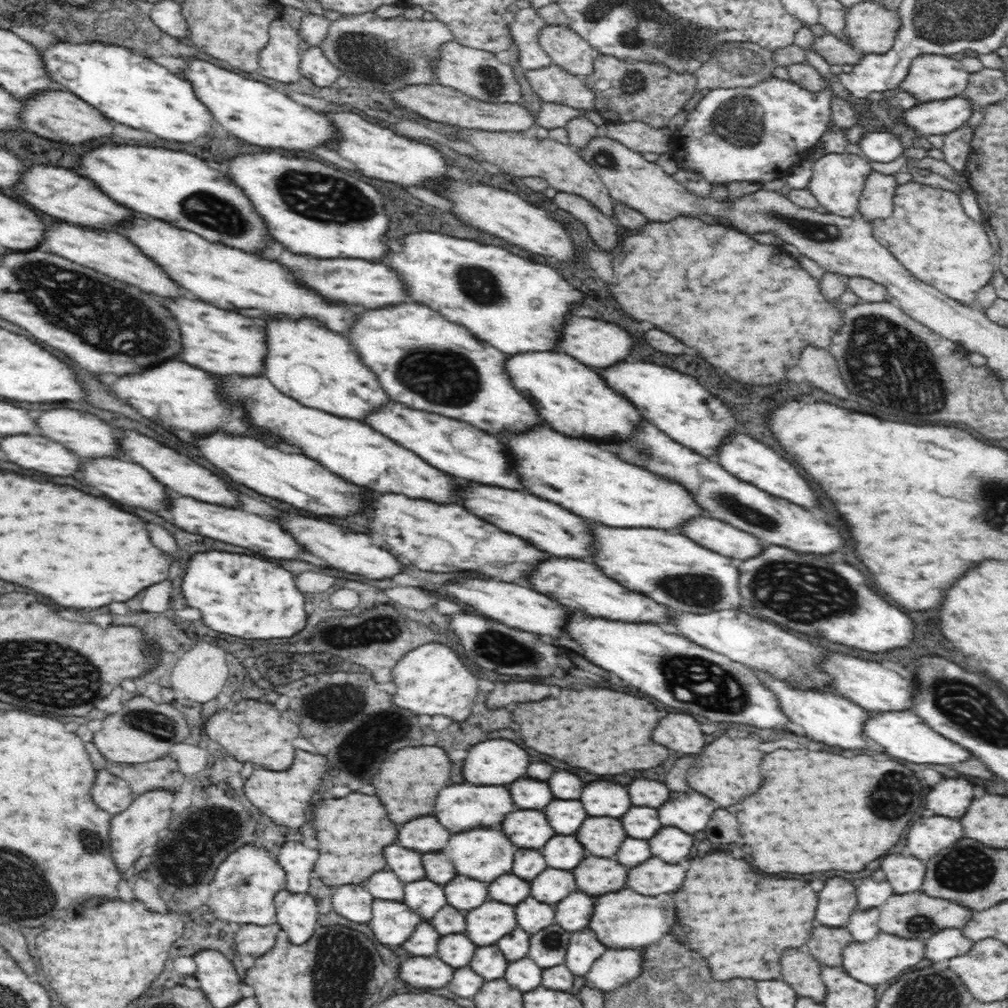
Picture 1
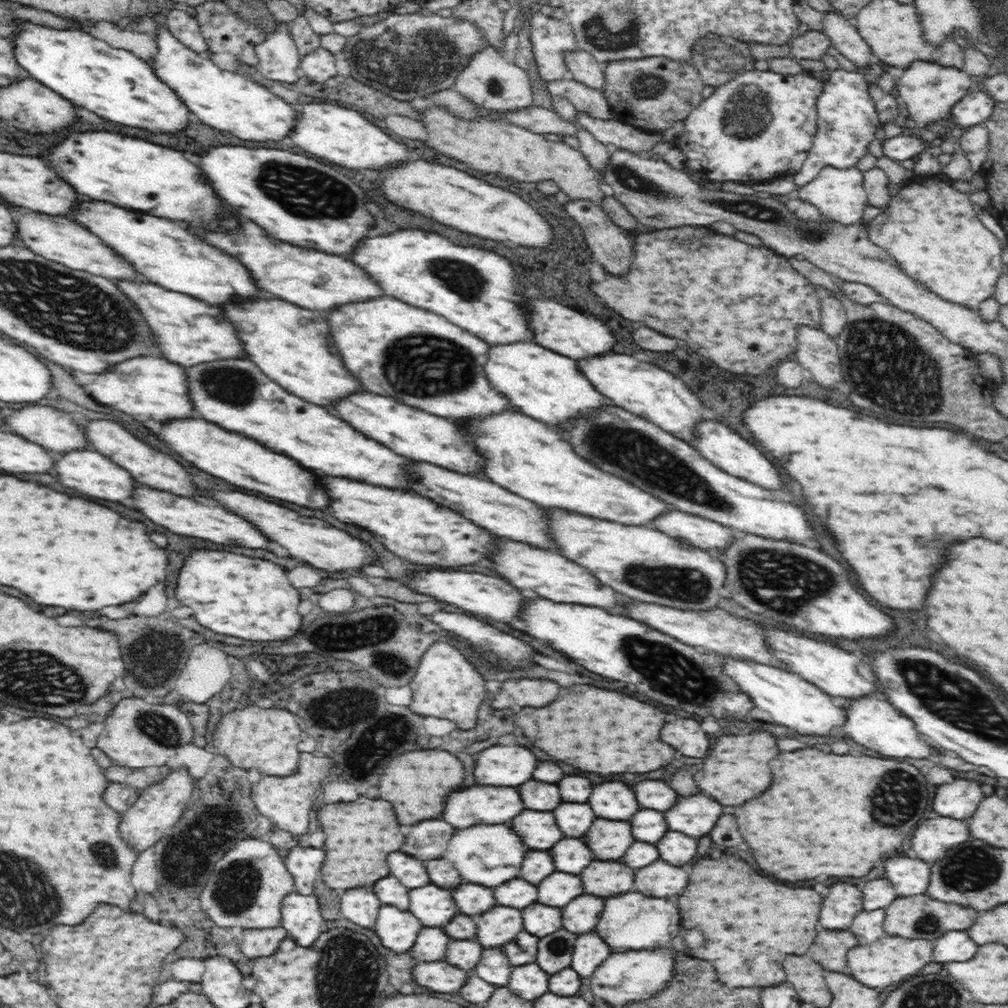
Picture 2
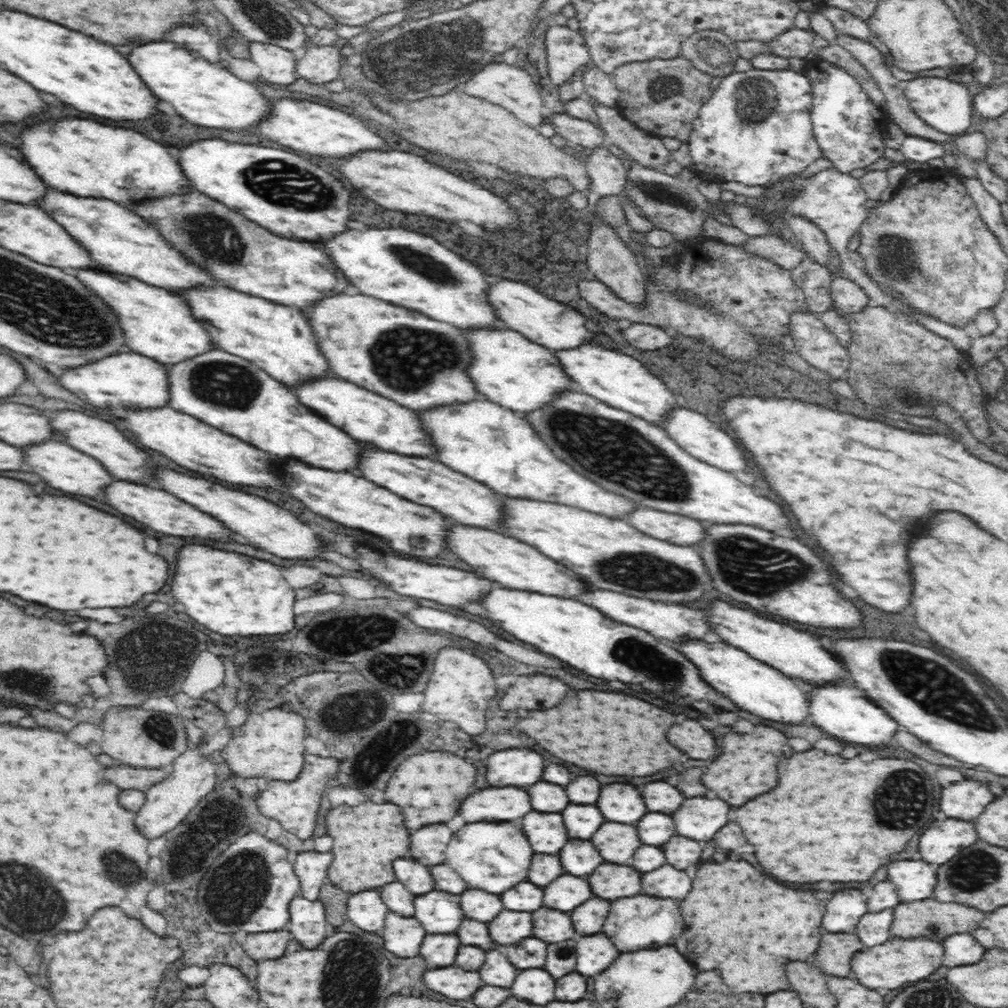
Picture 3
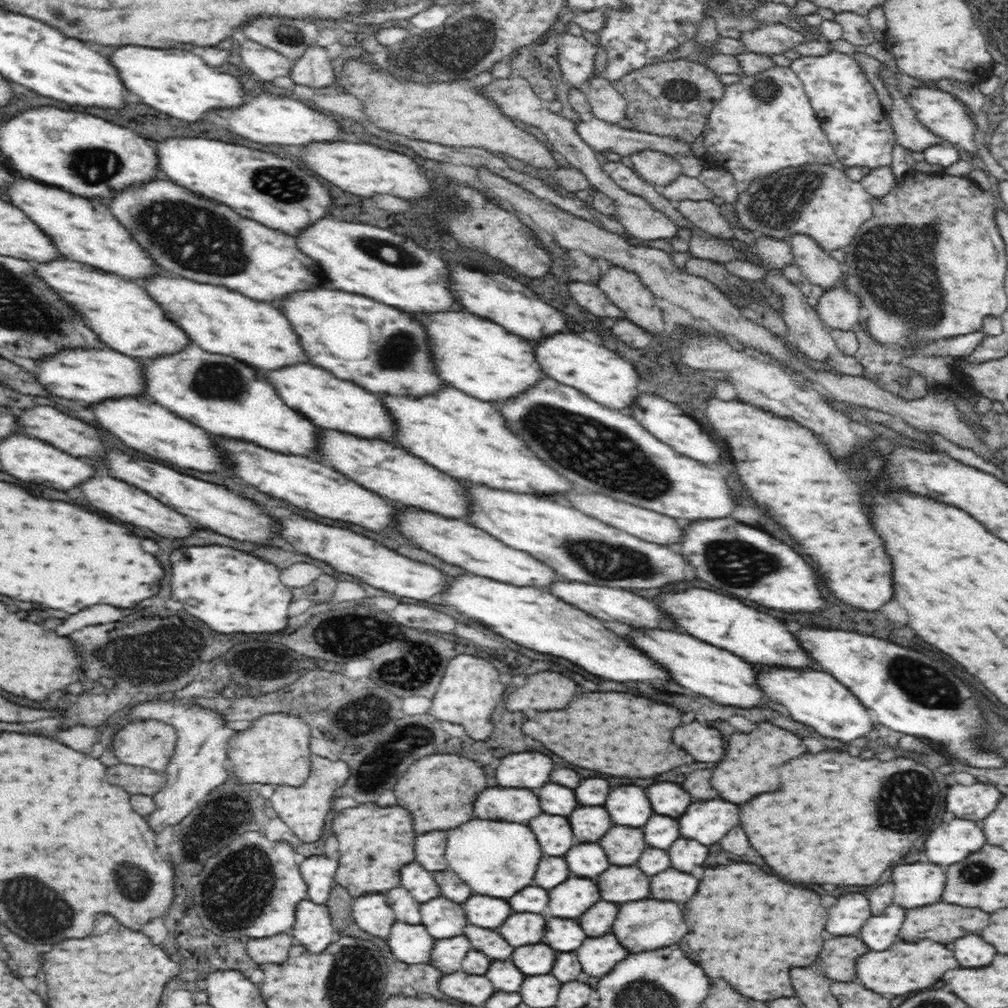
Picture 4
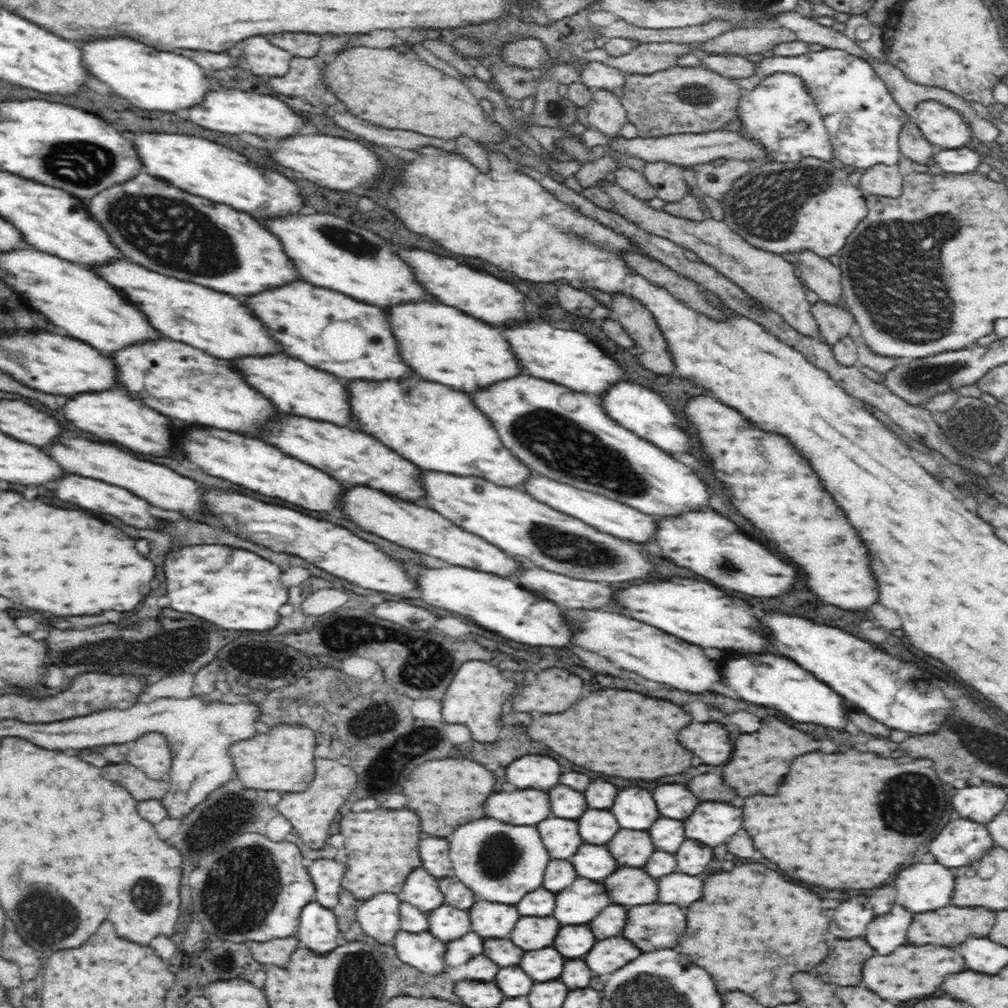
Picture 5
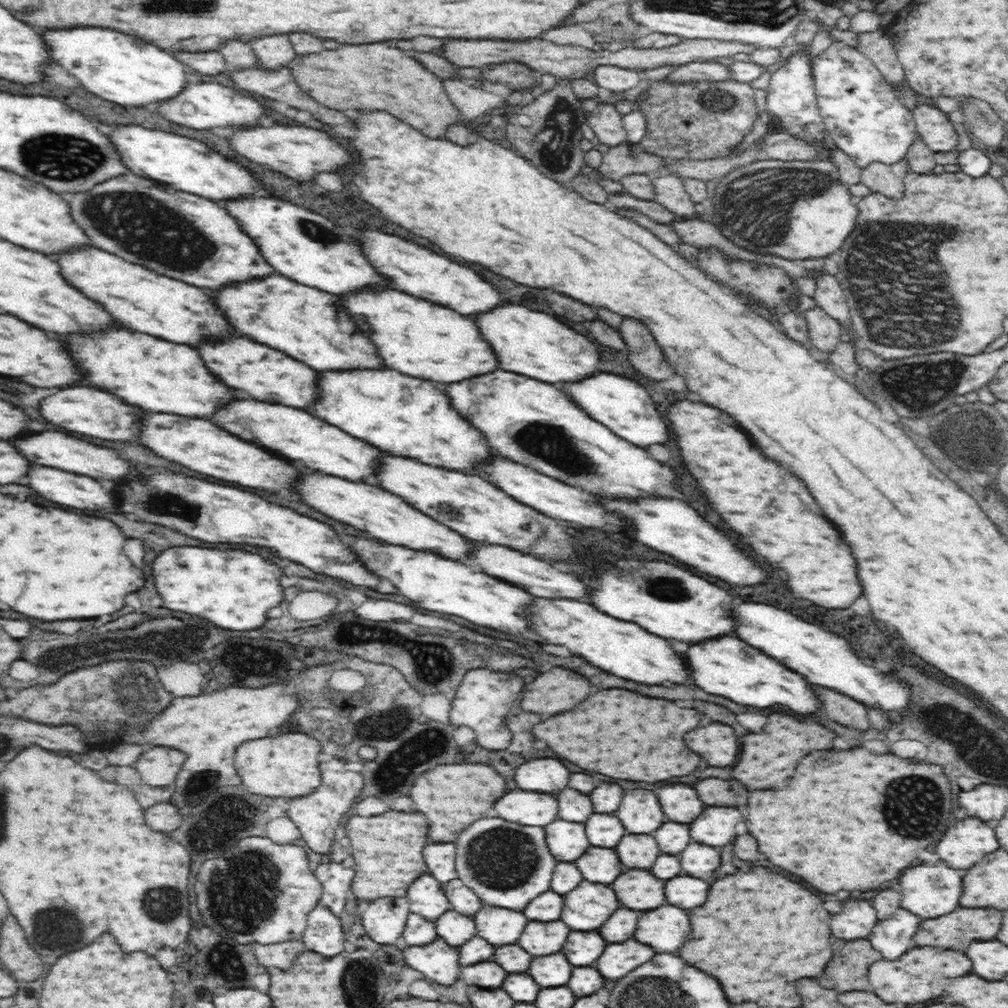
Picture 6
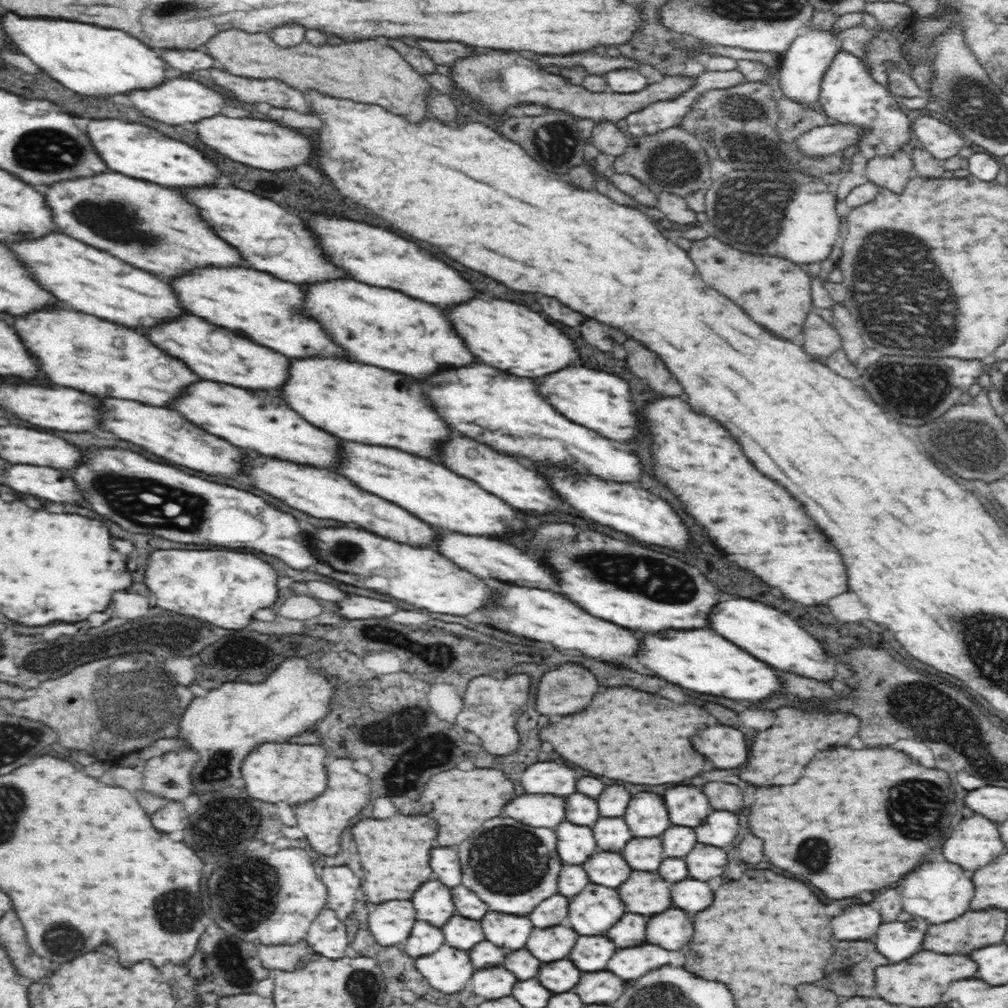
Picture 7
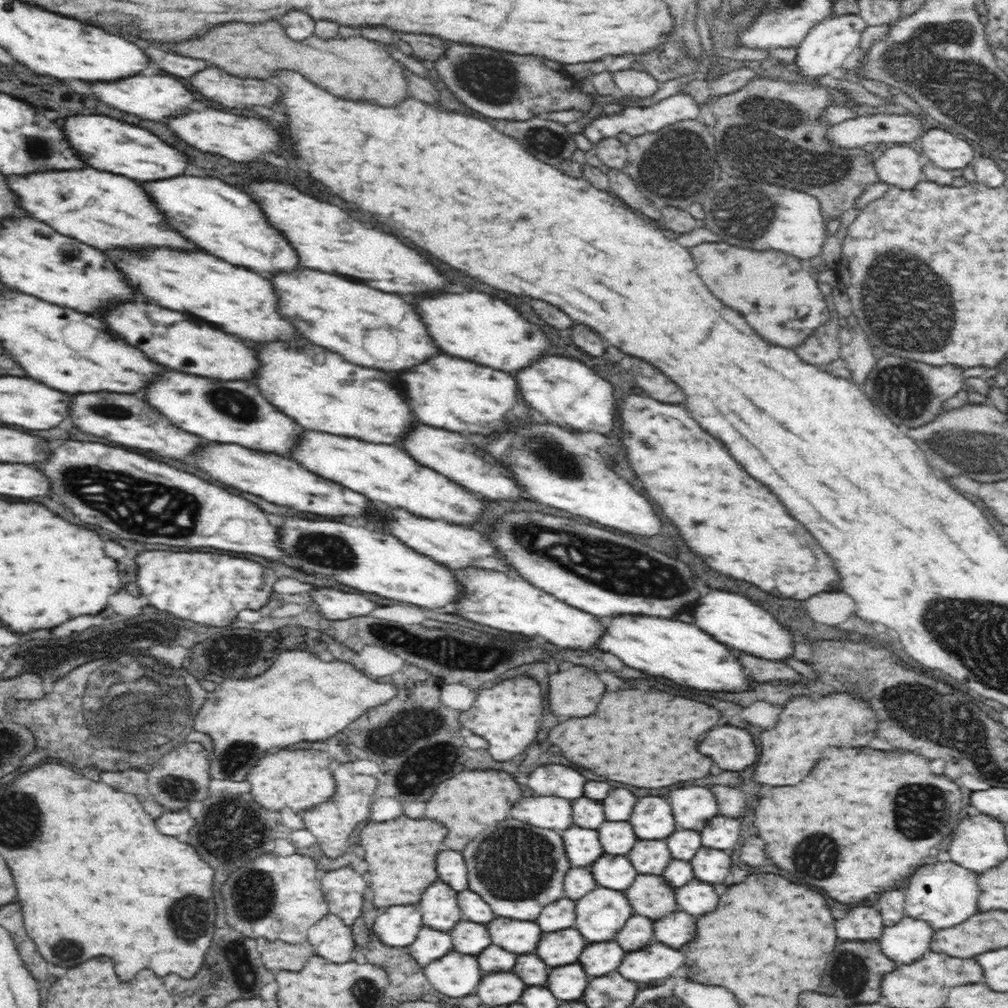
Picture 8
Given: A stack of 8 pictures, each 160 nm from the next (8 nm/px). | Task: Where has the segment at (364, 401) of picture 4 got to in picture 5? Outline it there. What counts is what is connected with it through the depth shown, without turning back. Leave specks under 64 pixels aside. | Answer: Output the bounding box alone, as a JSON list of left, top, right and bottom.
[234,354,346,426]

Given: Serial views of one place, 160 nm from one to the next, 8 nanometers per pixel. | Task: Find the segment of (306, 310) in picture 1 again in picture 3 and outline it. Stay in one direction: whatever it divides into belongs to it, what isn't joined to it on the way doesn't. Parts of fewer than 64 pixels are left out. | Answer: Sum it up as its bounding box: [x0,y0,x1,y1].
[36,188,212,288]

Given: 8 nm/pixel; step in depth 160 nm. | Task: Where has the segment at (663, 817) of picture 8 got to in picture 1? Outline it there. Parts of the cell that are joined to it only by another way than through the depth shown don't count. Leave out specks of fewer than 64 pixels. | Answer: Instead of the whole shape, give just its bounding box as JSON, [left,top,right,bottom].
[582,782,632,818]

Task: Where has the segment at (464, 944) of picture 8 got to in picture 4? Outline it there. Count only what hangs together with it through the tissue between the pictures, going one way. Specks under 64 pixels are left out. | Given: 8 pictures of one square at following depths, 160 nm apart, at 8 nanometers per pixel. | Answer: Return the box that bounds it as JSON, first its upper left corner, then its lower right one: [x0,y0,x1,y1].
[420,895,468,940]

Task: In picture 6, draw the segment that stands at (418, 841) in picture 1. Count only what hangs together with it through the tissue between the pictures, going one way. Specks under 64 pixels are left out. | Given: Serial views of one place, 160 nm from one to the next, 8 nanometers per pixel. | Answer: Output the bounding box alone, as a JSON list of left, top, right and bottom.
[424,844,458,884]

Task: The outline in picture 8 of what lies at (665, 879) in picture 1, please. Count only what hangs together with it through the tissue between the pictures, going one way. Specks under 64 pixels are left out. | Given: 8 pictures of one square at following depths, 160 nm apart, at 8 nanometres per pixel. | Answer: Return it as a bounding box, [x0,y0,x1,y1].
[675,879,720,916]

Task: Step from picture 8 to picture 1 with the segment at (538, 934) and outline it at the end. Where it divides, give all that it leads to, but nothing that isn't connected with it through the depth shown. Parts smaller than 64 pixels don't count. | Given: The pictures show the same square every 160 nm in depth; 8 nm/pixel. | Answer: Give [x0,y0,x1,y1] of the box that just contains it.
[444,878,488,910]

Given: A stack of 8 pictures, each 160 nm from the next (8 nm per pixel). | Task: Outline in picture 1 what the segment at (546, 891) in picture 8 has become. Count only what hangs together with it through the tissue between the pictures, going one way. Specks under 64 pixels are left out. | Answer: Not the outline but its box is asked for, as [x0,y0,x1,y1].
[444,828,518,882]

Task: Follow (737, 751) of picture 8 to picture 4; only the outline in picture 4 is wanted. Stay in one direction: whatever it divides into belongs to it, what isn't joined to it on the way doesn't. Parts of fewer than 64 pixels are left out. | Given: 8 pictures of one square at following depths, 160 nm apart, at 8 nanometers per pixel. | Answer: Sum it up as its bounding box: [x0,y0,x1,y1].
[674,722,726,762]

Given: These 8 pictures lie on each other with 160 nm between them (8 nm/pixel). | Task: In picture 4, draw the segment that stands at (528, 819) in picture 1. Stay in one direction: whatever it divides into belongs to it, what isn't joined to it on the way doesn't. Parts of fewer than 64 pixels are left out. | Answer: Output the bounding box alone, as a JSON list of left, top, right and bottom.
[528,814,574,857]

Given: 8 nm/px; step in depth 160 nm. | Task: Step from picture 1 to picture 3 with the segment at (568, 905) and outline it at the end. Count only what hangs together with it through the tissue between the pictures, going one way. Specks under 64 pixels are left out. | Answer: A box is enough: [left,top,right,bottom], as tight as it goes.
[570,898,610,936]

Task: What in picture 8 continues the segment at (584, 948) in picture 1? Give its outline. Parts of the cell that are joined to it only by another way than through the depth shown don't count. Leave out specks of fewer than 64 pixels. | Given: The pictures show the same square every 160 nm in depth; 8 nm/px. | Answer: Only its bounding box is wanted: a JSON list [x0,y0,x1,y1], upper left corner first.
[618,944,686,986]

